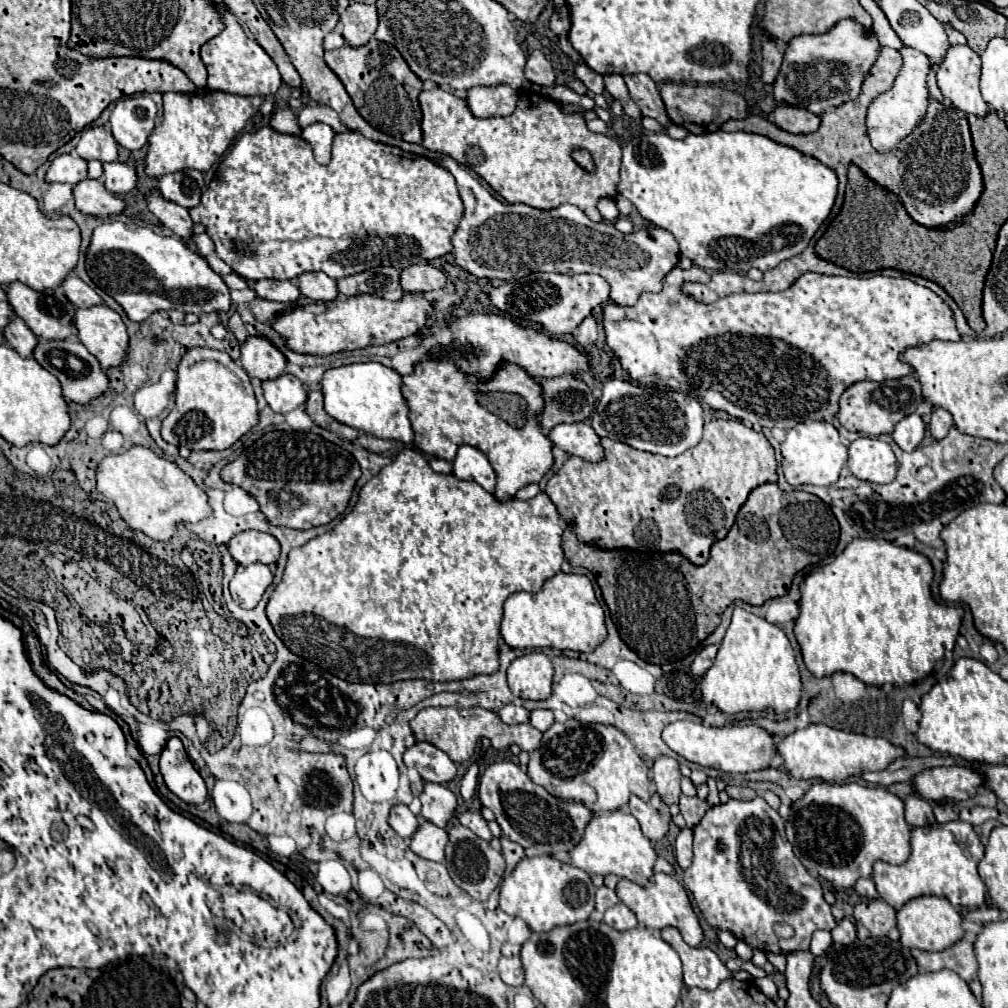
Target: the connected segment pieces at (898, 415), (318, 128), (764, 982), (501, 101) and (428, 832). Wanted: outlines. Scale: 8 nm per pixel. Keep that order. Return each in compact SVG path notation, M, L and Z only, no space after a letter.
M904 376L884 382L856 382L840 396L838 418L842 426L850 432L862 432L866 436L890 434L892 428L908 414L914 414L916 408L924 402L920 392L920 382L914 376Z
M314 122L302 130L302 138L312 146L314 158L320 164L328 164L328 160L332 158L330 150L332 150L334 134L336 132L332 132L332 128L328 128L328 124L324 122Z
M764 976L764 978L756 978L754 980L754 984L768 996L768 998L772 998L772 1000L776 1000L778 998L778 992L776 992L776 984L772 982L772 978L770 976Z
M496 84L496 88L470 88L466 94L468 106L474 116L506 116L516 108L516 90L506 84Z
M424 822L410 840L412 852L416 852L420 858L434 862L444 862L446 844L448 844L448 832L434 826L432 822Z

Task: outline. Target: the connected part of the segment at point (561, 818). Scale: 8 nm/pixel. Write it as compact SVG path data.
M510 760L494 762L484 770L480 778L478 796L482 806L494 812L504 836L508 836L522 848L534 846L542 854L570 852L582 840L584 828L588 826L588 820L592 820L594 816L594 812L588 810L584 804L560 800L546 792L542 786L534 784L518 764Z

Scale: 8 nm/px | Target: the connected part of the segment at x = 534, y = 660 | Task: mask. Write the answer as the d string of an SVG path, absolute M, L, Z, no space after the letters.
M542 652L516 658L508 668L508 686L522 700L546 700L552 694L552 660Z

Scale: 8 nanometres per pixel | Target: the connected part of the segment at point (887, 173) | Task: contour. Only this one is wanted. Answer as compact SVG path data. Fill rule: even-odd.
M882 48L876 64L872 66L868 78L864 80L862 94L856 100L844 102L836 108L822 112L822 124L812 134L784 132L782 128L766 120L762 114L748 116L744 120L728 120L722 126L722 130L726 132L744 130L744 132L764 134L780 144L800 150L802 154L814 156L826 166L834 168L840 180L834 212L842 204L848 164L854 162L862 172L866 172L880 186L898 194L908 214L918 224L924 224L928 228L952 228L956 224L956 212L958 214L962 212L962 200L966 200L966 182L968 182L968 210L974 206L974 202L978 200L982 192L982 174L974 158L974 148L972 148L972 138L970 138L966 116L954 108L946 108L932 94L928 94L928 108L926 108L924 120L916 126L916 132L912 132L912 136L904 136L904 140L900 140L900 144L896 144L892 152L880 154L872 148L872 142L868 140L868 128L866 128L868 108L872 100L876 100L876 96L892 88L902 66L904 66L904 58L900 56L898 50Z

